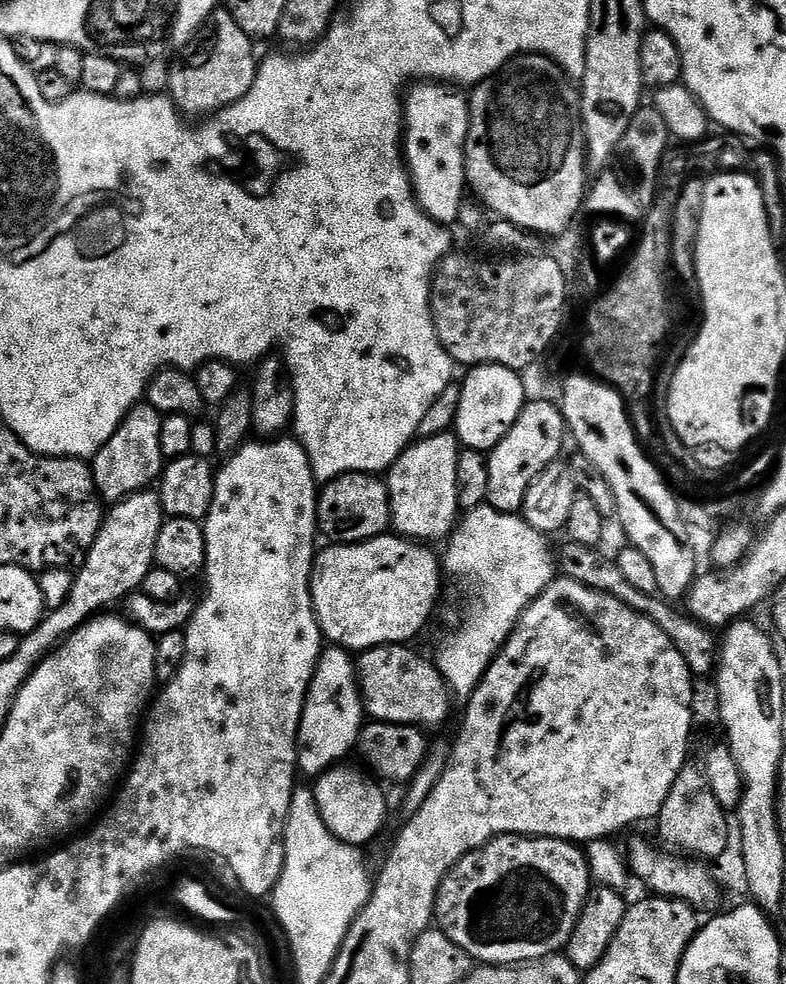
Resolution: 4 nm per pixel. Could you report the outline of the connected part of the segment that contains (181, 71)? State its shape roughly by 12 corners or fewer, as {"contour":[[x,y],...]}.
{"contour":[[227,7],[210,14],[167,73],[185,117],[254,86],[253,37]]}

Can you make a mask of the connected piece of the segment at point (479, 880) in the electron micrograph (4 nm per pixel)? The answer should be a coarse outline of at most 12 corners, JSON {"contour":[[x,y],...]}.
{"contour":[[498,836],[436,893],[481,965],[567,947],[590,891],[575,843]]}

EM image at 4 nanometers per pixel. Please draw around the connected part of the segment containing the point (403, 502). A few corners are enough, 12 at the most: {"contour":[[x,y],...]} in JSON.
{"contour":[[451,431],[417,439],[386,473],[391,527],[447,541],[462,509]]}

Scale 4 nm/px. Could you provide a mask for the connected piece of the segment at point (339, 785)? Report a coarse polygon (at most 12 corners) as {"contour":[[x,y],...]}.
{"contour":[[330,768],[316,805],[342,843],[383,830],[388,800],[367,771]]}

